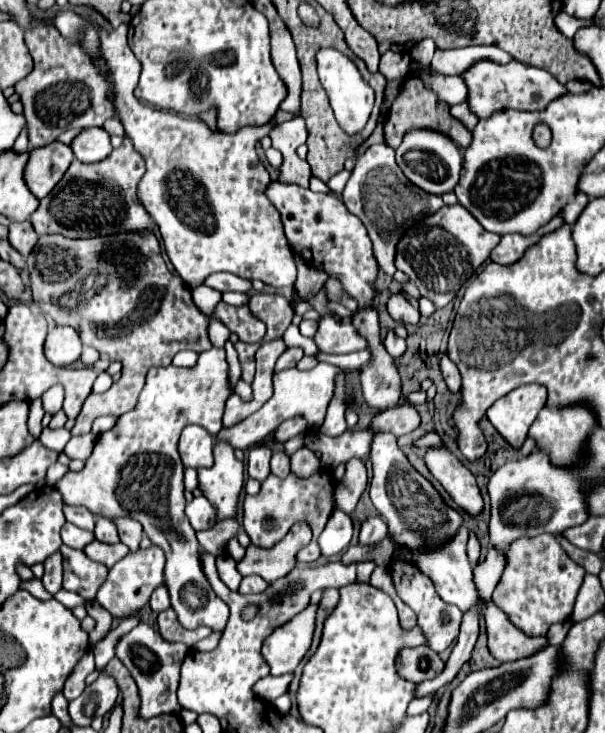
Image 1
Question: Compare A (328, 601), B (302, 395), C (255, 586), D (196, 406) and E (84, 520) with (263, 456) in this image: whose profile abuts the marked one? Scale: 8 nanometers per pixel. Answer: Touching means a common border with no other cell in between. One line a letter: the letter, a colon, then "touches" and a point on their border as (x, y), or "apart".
A: apart
B: touches (256, 444)
C: apart
D: apart
E: apart

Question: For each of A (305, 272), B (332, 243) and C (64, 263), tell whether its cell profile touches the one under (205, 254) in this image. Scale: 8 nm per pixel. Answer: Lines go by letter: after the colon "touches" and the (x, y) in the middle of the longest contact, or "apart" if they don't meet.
A: touches (295, 266)
B: touches (278, 214)
C: touches (183, 280)

